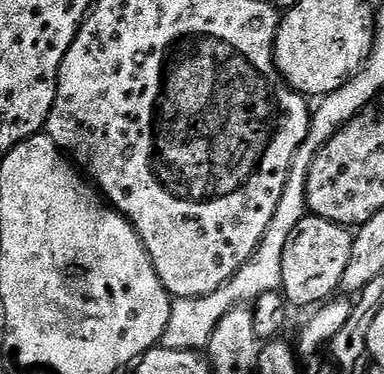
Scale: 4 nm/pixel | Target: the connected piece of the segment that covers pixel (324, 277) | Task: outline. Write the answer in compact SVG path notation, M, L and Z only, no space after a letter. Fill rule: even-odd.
M311 215L304 217L302 223L298 223L298 227L294 227L294 235L290 235L290 239L286 239L286 251L282 251L282 283L280 289L289 306L319 306L335 294L332 293L335 289L339 290L343 286L346 263L350 263L352 238L353 234L345 226Z

